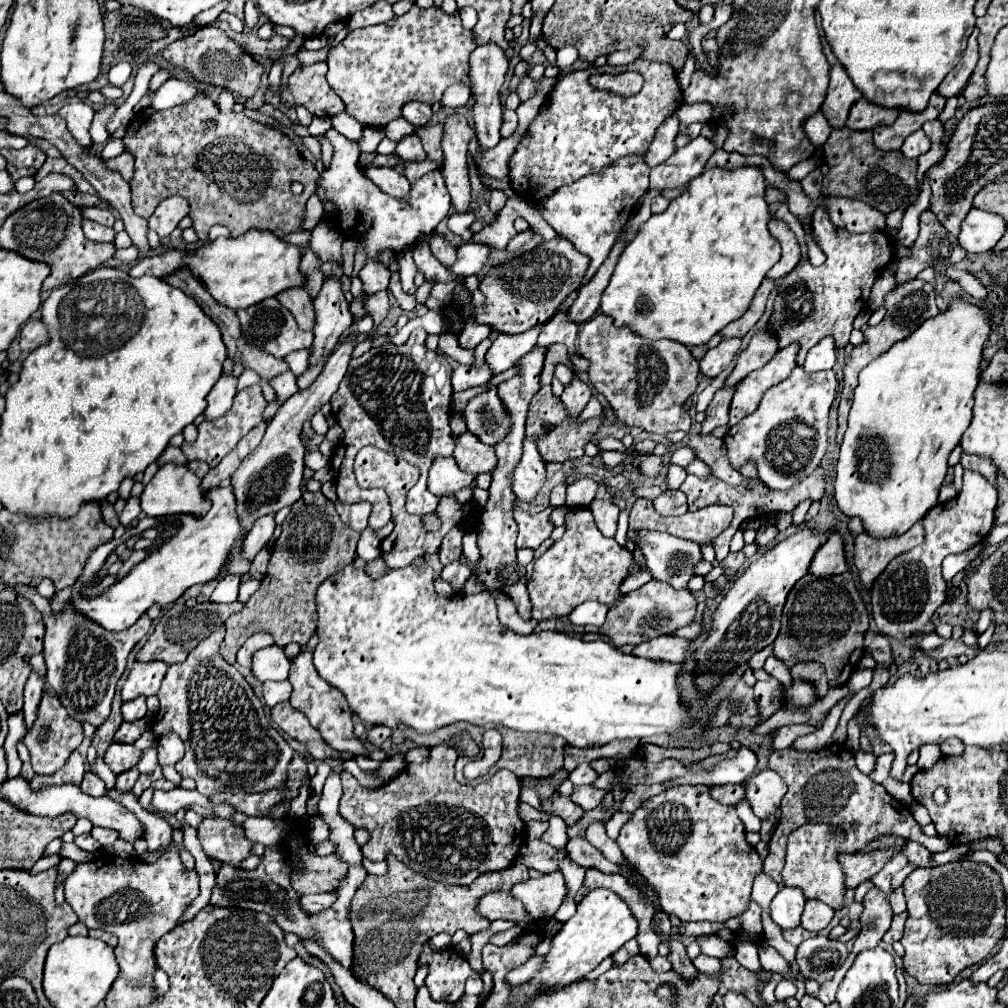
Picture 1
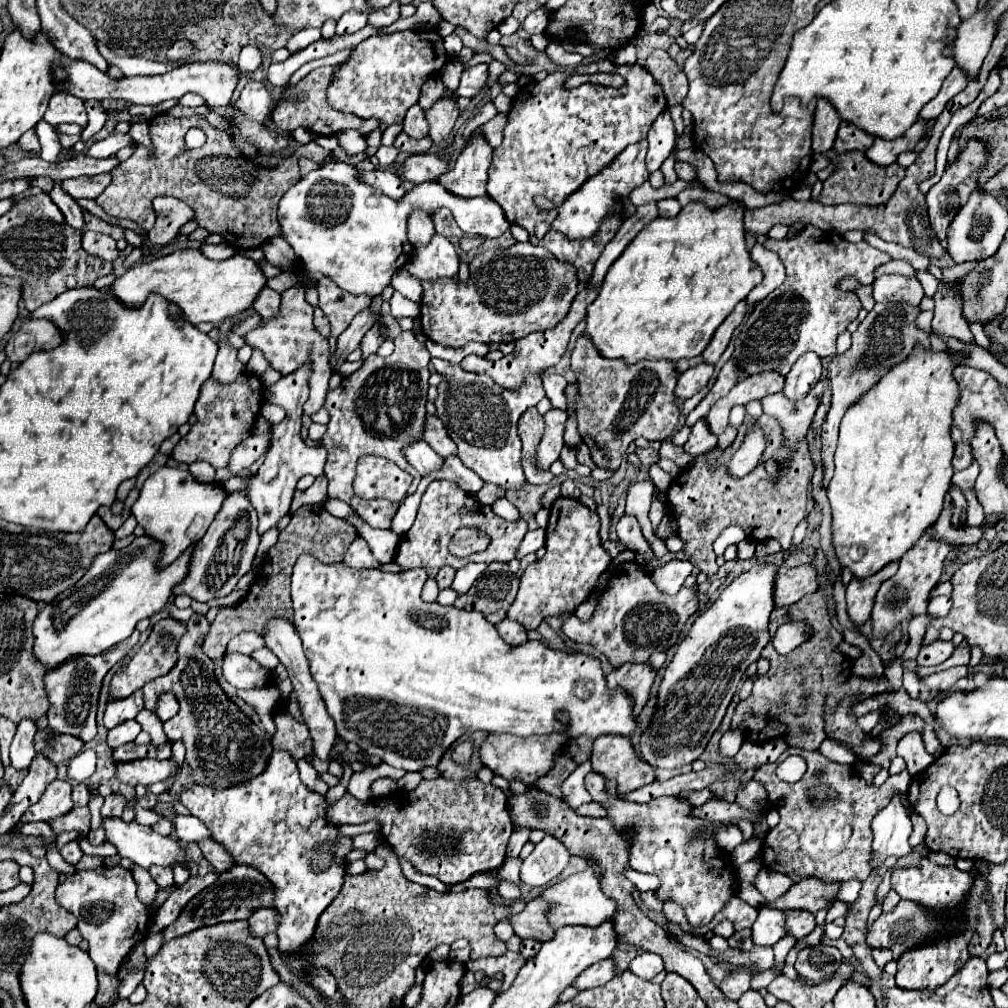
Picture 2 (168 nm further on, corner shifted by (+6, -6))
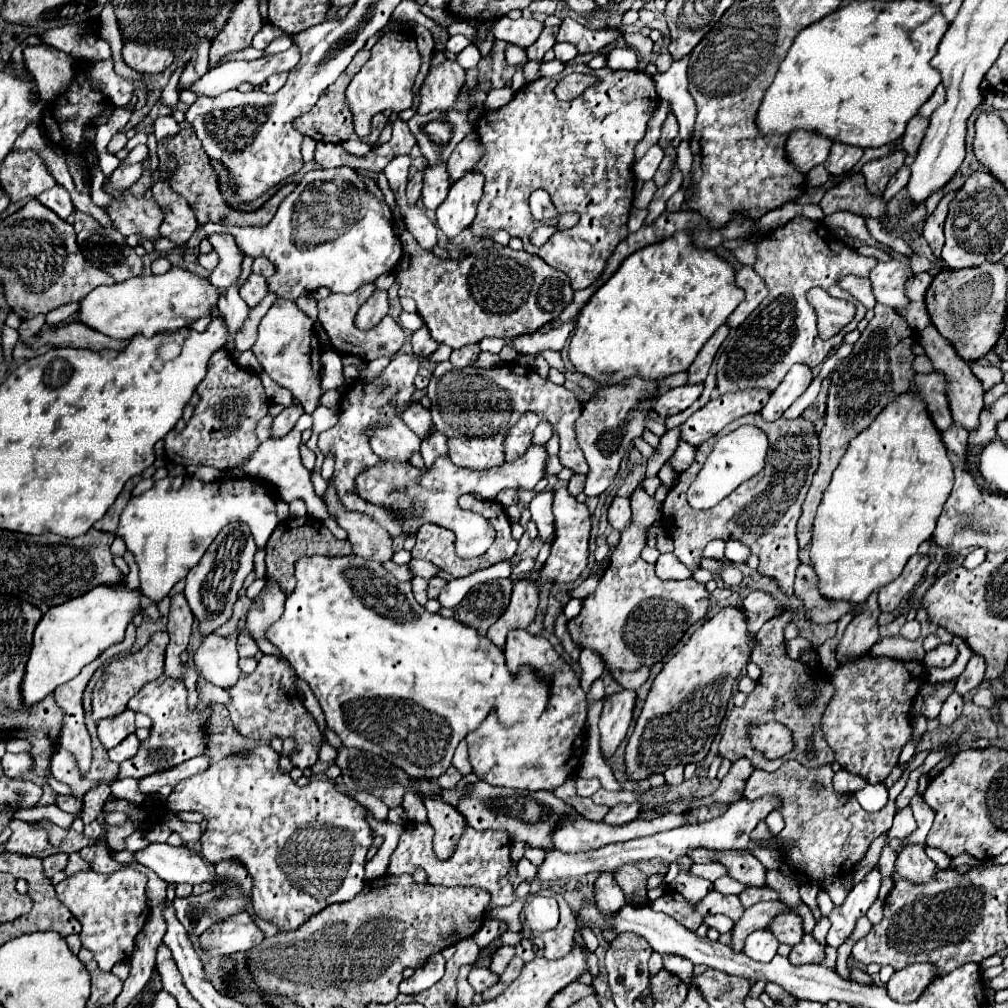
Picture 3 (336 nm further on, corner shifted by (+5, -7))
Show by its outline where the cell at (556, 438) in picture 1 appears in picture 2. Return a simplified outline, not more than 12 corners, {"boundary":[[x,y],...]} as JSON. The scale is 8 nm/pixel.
{"boundary":[[536,408],[518,420],[522,470],[528,484],[548,484],[554,474],[536,470],[536,442],[544,420]]}

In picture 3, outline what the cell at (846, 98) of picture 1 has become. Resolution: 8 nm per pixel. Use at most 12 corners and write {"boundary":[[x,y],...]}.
{"boundary":[[793,131],[785,145],[803,173],[825,163],[831,141]]}

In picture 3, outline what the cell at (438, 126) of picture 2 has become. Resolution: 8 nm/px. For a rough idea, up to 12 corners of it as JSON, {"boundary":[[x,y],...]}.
{"boundary":[[455,61],[431,67],[419,113],[453,109],[465,69]]}

